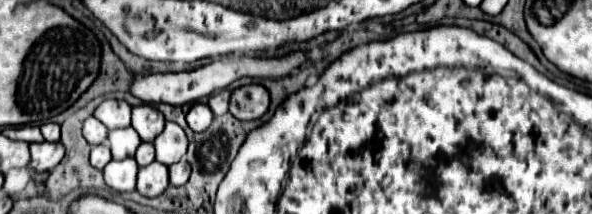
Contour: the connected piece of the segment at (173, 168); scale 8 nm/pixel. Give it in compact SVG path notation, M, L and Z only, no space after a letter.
M185 159L169 165L169 181L171 181L171 185L175 185L175 187L185 185L187 179L189 179L189 173L191 173L191 167L189 167L189 163Z

